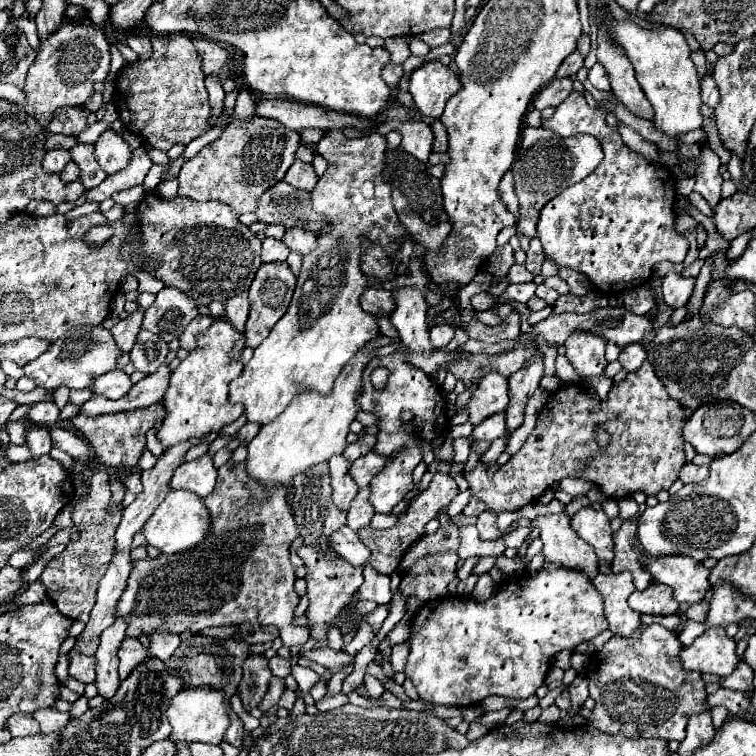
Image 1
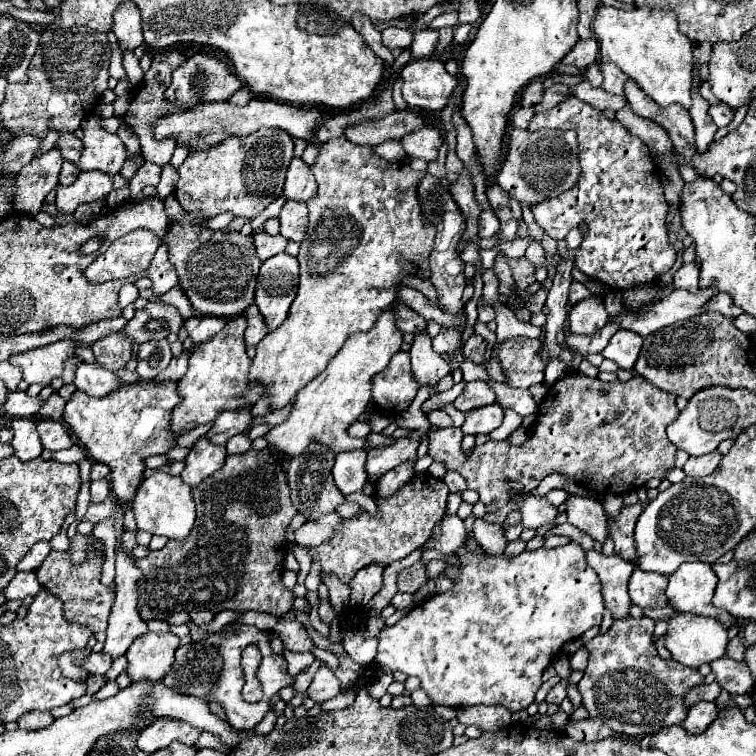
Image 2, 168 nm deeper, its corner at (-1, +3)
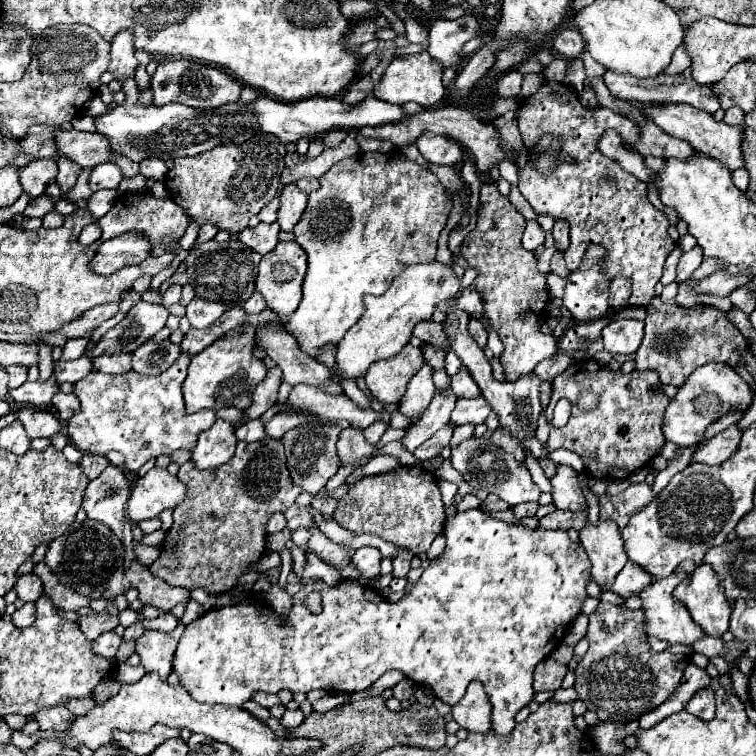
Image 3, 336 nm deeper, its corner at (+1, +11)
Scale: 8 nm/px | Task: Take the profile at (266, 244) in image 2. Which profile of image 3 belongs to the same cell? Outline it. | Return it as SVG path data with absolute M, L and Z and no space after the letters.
M273 222L273 224L257 224L255 228L245 228L241 234L239 234L239 240L243 244L247 244L249 248L253 248L255 252L259 254L267 254L271 252L277 244L279 244L279 224Z

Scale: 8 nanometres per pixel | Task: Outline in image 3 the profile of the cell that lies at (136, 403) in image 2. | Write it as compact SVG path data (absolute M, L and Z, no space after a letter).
M181 354L177 362L159 376L143 376L139 372L103 374L93 370L89 376L73 384L73 394L81 402L81 410L67 422L67 436L81 452L105 456L117 450L125 456L125 470L137 472L149 458L159 454L171 456L171 452L195 448L197 436L211 428L215 422L215 410L199 410L185 414L181 386L187 376L191 356Z

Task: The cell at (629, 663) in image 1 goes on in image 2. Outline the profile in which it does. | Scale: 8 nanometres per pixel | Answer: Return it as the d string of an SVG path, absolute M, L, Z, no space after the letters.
M627 616L625 620L613 620L611 628L605 634L597 634L593 640L585 644L589 650L589 666L577 684L579 694L583 698L583 706L587 708L591 718L599 718L605 724L609 724L611 730L619 734L629 734L629 736L649 736L659 732L665 726L671 724L681 724L687 716L687 708L683 704L685 694L703 682L703 676L699 674L697 668L685 668L677 660L661 660L653 642L653 620L651 618L631 618Z

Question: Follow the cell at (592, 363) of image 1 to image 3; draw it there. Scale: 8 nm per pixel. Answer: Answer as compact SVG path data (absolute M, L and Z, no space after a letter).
M589 248L579 270L575 270L567 280L563 306L577 322L593 322L607 316L609 280L599 272L601 258L603 248Z

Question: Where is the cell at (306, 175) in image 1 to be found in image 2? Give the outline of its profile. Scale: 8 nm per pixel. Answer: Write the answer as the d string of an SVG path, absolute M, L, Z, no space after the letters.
M293 158L289 170L287 170L287 180L285 180L285 198L289 200L301 200L307 202L313 198L317 192L317 182L313 178L311 166L307 166L301 158Z

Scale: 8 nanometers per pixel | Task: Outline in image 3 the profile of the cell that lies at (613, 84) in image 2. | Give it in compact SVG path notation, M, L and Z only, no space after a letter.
M609 72L603 76L607 88L611 90L613 96L623 98L623 100L631 100L631 102L683 102L683 104L691 104L699 110L705 110L709 114L715 114L719 110L719 102L715 100L715 96L711 94L709 86L701 86L697 84L693 78L685 78L683 74L673 74L673 76L657 76L657 78L635 78L631 74L615 74Z

